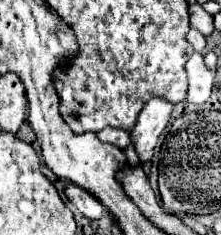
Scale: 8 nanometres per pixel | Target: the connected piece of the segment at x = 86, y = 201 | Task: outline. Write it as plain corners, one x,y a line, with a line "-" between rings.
66,183
66,187
64,187
64,193
66,193
66,197
70,199
70,203
84,215
84,217
88,217
88,219
100,219
100,217
110,217
110,213
106,211
106,207
100,203
100,201
96,201
94,203
94,199
92,199
92,195
86,191
82,191
78,185
72,185
72,183

